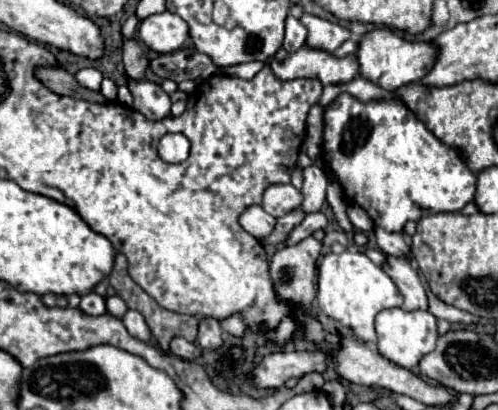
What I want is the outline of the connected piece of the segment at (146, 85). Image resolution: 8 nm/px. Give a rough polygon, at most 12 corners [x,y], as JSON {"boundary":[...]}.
{"boundary":[[127,79],[133,109],[151,121],[171,113],[169,95],[147,79]]}

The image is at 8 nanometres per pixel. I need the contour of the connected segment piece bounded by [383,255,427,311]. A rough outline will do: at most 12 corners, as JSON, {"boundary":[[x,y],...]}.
{"boundary":[[387,255],[383,271],[407,311],[427,309],[425,289],[409,259]]}

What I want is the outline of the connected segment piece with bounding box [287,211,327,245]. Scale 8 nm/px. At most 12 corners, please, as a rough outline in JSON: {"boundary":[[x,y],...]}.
{"boundary":[[325,213],[305,215],[303,223],[289,233],[287,245],[307,239],[327,225]]}

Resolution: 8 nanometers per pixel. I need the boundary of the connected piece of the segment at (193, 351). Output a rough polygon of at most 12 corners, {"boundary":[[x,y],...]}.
{"boundary":[[183,337],[171,339],[169,351],[193,361],[201,355],[195,343]]}

